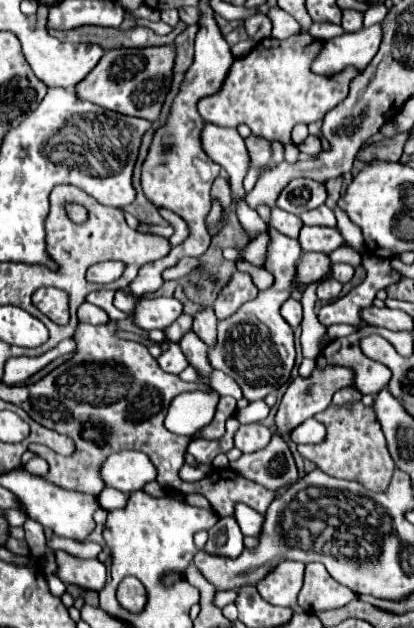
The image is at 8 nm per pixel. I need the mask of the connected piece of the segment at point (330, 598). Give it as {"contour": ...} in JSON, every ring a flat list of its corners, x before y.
{"contour":[[308,563,306,565,304,587,302,587,300,597,298,597,298,603,306,611,318,612,338,609,338,607,350,603,352,599,356,599,356,595,348,587,334,581,326,573,324,565,320,565,320,563]]}

